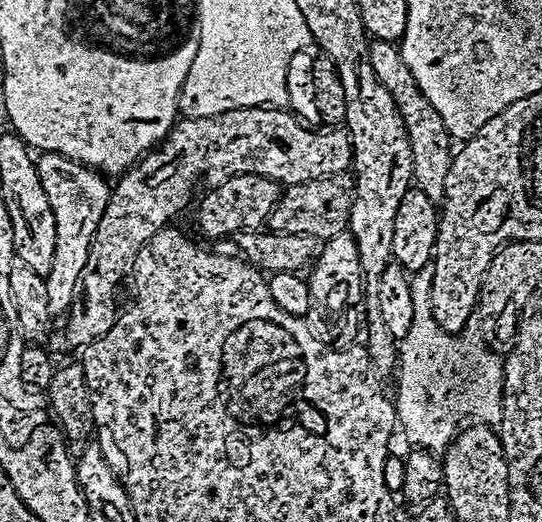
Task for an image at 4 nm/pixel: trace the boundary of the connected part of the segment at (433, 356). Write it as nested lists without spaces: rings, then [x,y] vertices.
[[[426,274],[413,275],[412,292],[415,307],[413,318],[405,327],[403,386],[400,388],[401,398],[394,403],[394,411],[411,445],[440,454],[457,431],[462,416],[460,406],[473,407],[473,394],[478,398],[485,394],[492,398],[499,396],[504,364],[498,354],[491,352],[483,333],[460,337],[444,333],[434,319],[431,295],[426,295]]]

